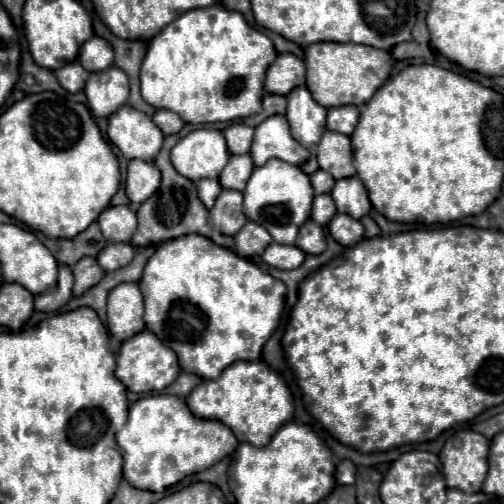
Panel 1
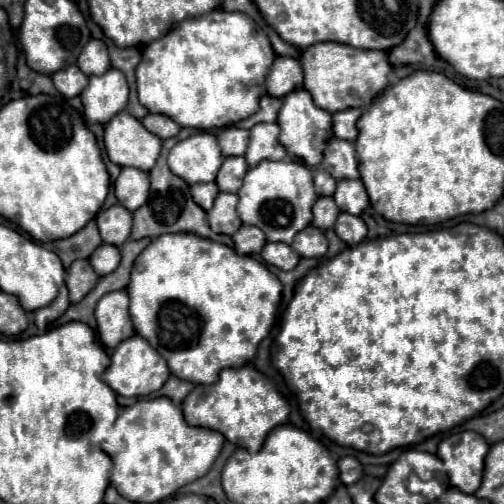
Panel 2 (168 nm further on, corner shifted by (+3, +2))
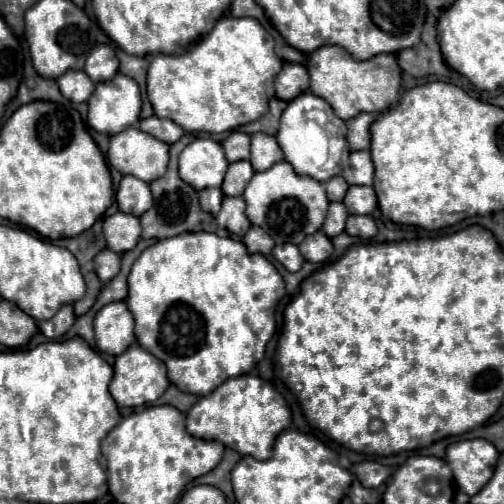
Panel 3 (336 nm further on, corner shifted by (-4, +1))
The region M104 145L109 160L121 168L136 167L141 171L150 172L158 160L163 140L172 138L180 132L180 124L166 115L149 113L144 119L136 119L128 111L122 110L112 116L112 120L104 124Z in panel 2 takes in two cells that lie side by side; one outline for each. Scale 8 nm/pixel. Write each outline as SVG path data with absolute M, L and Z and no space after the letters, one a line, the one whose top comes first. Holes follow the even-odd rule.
M122 110L104 124L104 145L109 160L121 168L136 167L150 172L158 160L163 140Z
M149 113L141 120L144 127L148 128L148 131L155 133L162 140L166 140L176 136L180 132L180 124L176 123L176 120L170 119L166 115Z

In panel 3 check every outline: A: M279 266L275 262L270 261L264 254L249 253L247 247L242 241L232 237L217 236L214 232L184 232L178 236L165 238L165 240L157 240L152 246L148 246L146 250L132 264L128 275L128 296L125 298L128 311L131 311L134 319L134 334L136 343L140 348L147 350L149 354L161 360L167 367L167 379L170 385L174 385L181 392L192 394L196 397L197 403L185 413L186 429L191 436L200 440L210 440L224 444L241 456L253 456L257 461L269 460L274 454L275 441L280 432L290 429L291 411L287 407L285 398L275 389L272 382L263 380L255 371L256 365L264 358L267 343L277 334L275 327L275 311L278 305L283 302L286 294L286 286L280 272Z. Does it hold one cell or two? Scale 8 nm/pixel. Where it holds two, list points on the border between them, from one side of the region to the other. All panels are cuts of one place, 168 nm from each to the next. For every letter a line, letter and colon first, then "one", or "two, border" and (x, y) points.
A: two, border (255, 371), (225, 379), (213, 391), (198, 397)

